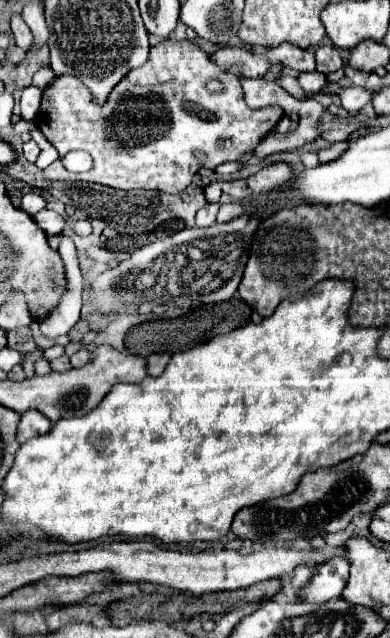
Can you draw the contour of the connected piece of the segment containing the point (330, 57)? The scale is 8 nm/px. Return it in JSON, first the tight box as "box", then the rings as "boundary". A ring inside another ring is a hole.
{"box":[317,45,343,75],"boundary":[[[323,45],[317,49],[317,71],[319,73],[327,75],[327,73],[333,73],[341,67],[343,67],[343,59],[335,47]]]}

